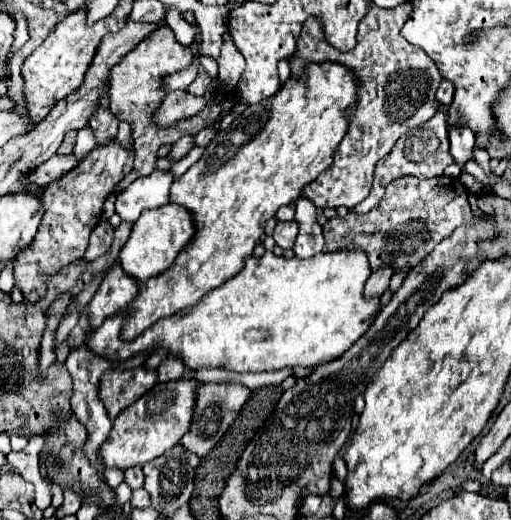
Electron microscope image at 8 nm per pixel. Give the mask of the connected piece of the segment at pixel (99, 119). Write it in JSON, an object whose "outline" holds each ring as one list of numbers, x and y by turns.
{"outline":[[97,105,97,113,89,117,89,127,95,133,97,145,107,145,117,135,118,125,118,119,103,105]]}

